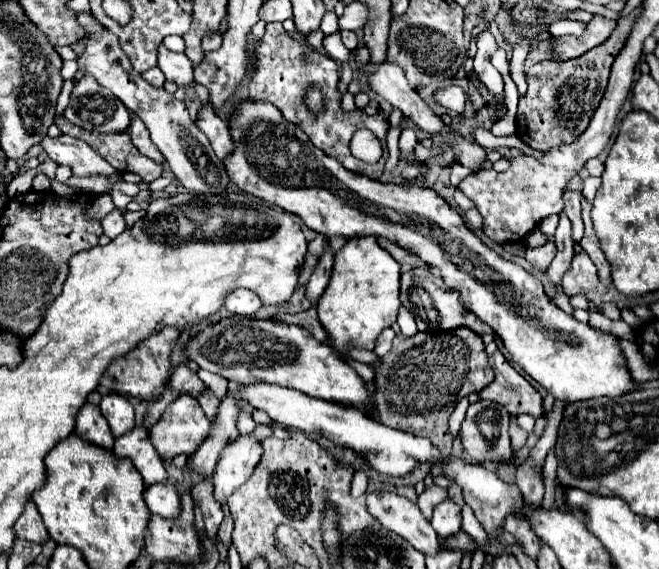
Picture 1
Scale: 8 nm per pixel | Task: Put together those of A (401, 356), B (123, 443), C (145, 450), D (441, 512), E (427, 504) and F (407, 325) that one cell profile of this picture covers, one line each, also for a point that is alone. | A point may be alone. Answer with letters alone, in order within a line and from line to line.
A
B C
D
E
F

